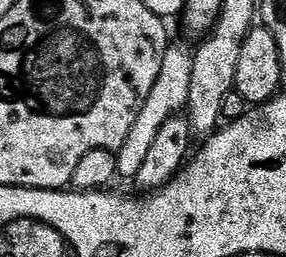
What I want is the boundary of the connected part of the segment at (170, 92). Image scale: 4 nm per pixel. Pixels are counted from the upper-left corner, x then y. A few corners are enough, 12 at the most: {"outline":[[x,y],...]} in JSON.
{"outline":[[171,46],[124,146],[119,177],[137,177],[160,126],[185,109],[192,59]]}

